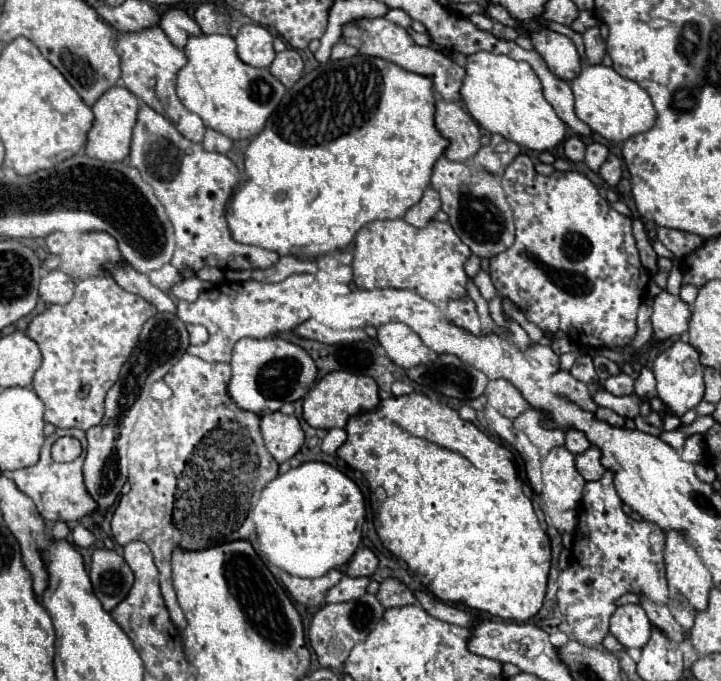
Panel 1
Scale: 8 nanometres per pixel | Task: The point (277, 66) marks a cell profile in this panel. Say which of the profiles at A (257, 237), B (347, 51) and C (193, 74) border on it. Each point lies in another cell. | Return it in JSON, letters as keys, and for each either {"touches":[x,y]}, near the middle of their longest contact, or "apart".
{"A":{"touches":[296,81]},"B":"apart","C":{"touches":[277,78]}}

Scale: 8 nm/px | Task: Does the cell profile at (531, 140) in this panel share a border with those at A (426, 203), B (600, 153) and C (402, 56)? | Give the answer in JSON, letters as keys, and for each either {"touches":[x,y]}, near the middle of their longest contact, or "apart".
{"A":"apart","B":"apart","C":{"touches":[461,84]}}

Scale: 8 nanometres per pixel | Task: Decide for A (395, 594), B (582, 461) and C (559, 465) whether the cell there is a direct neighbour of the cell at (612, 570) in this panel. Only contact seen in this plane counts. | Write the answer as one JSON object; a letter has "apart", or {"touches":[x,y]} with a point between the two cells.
{"A":"apart","B":{"touches":[597,479]},"C":{"touches":[582,490]}}

